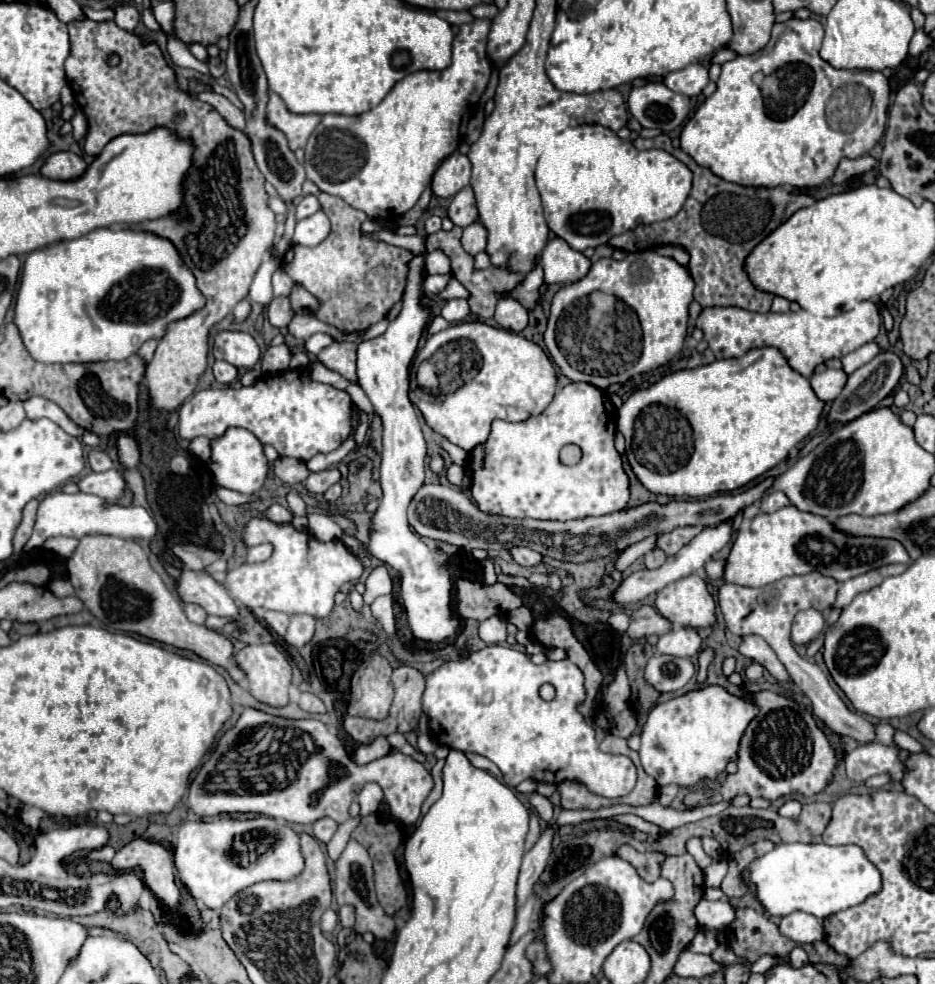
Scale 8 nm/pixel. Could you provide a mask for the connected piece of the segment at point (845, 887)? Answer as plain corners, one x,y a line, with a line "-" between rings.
789,843
753,859
747,865
747,883
755,887
755,897
769,917
785,917
793,911
805,911
815,917
849,909
863,903
881,889
881,873
863,857
857,845
831,847
825,843

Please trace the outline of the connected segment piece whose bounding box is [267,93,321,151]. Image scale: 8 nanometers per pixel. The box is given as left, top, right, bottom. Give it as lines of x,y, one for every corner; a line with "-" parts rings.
269,93
267,123
277,127
279,131
283,131
291,151
303,149
307,145
307,139
313,133
313,129
319,125
319,119
321,119
319,115
295,115
295,113
291,113
279,95

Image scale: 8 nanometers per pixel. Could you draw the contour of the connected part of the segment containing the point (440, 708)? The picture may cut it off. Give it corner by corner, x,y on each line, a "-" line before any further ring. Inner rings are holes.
491,645
483,651
469,655
467,659
459,659
451,665
441,665
437,671
425,677
425,693
423,693
423,711
429,717
429,733
431,739
449,749
457,749
463,753
479,753
491,759
499,771
503,773
503,781
507,787
515,789
521,781
545,781
559,785
563,781
583,783
591,793
603,797
621,797
627,795
635,787
635,765
629,757
615,757
599,751
599,743
595,737
595,729
591,723
583,719
577,711
585,699
583,673
577,665
567,659
561,661
545,661
543,665
531,663
529,655
513,649
-
543,683
551,683
555,687
555,699
543,701
539,697
539,687

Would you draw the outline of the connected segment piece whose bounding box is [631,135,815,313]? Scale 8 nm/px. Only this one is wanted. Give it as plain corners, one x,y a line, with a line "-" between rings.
659,135
655,139
635,139
633,145
637,149
663,149
675,155
681,163
685,163
693,173
693,189
687,197
683,209
675,215
675,219
665,219
653,225
639,225
631,231
637,249
649,249
655,245
681,245
689,253
691,277
695,279
695,301
701,307
741,307
747,311
767,313
771,309
773,293
759,291
747,271
745,257
757,247
757,243
783,225
797,209
809,207
815,203
813,197
805,193
793,193
787,187
741,187
737,183
727,183
713,175
709,169
699,167
689,155
681,149
673,149
671,139
667,135

